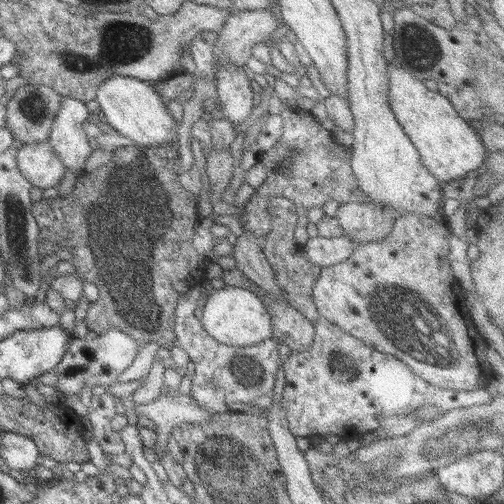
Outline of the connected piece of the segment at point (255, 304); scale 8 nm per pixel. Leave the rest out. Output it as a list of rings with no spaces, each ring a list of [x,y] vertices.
[[[226,285],[208,297],[202,309],[204,312],[199,318],[200,322],[204,330],[219,343],[231,347],[249,347],[273,336],[271,314],[263,300],[246,288]]]

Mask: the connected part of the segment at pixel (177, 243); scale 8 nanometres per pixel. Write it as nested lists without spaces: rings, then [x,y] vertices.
[[[173,142],[168,146],[157,146],[156,148],[153,146],[142,148],[134,145],[114,149],[113,155],[109,161],[106,161],[106,164],[91,171],[81,172],[76,176],[74,189],[72,189],[71,194],[66,196],[65,199],[60,199],[60,197],[56,197],[51,201],[42,199],[39,203],[32,204],[31,212],[42,231],[42,238],[39,244],[39,252],[42,254],[41,259],[54,254],[60,261],[69,262],[76,269],[76,274],[80,275],[84,281],[96,285],[98,291],[100,291],[100,297],[96,302],[91,302],[84,320],[88,330],[95,332],[97,335],[102,335],[111,328],[117,328],[129,334],[129,336],[138,342],[140,347],[144,347],[149,343],[155,343],[159,348],[171,350],[176,345],[173,326],[178,300],[180,300],[184,292],[188,292],[191,289],[192,284],[198,282],[198,278],[195,276],[197,264],[195,263],[196,259],[194,255],[196,252],[195,248],[192,247],[191,239],[194,235],[194,227],[200,223],[202,217],[197,210],[198,205],[195,196],[179,183],[180,174],[176,173],[170,164],[167,164],[169,158],[179,158],[178,142]]]

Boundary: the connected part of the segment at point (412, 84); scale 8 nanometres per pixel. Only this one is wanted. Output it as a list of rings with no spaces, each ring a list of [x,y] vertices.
[[[387,62],[388,102],[406,136],[420,153],[422,164],[441,184],[465,177],[485,163],[486,149],[482,139],[469,122],[458,116],[455,106],[438,91],[429,90],[411,72]]]

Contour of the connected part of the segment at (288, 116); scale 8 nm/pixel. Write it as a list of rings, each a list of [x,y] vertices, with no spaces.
[[[287,108],[281,112],[283,118],[283,134],[278,139],[272,148],[269,148],[263,153],[259,154],[258,162],[262,163],[268,171],[268,178],[264,181],[262,186],[259,186],[255,193],[251,196],[249,201],[245,204],[246,208],[243,211],[243,220],[240,222],[241,227],[248,232],[252,232],[254,237],[261,241],[271,228],[271,217],[268,212],[268,205],[273,196],[284,197],[290,199],[297,209],[298,230],[295,233],[296,244],[300,246],[306,245],[309,240],[309,235],[306,231],[308,225],[307,214],[311,208],[321,208],[329,200],[339,203],[346,202],[361,202],[365,198],[362,196],[361,190],[358,188],[355,176],[351,169],[351,147],[347,147],[337,143],[333,138],[332,132],[323,128],[322,125],[313,115],[300,108]]]

